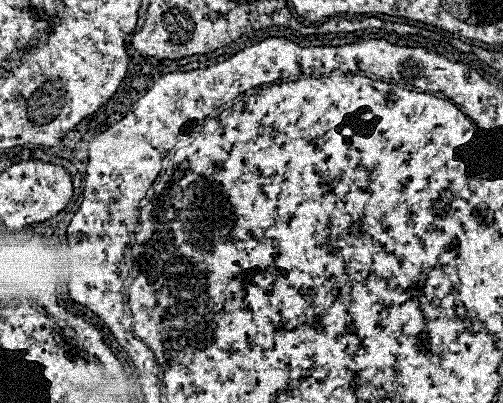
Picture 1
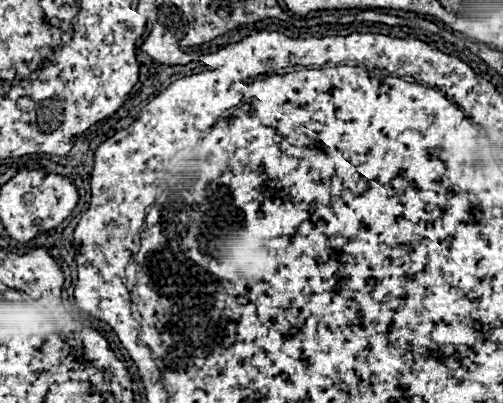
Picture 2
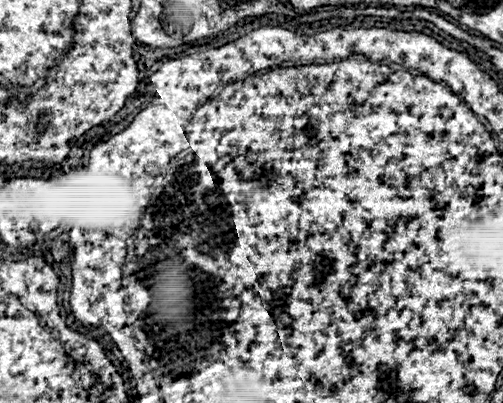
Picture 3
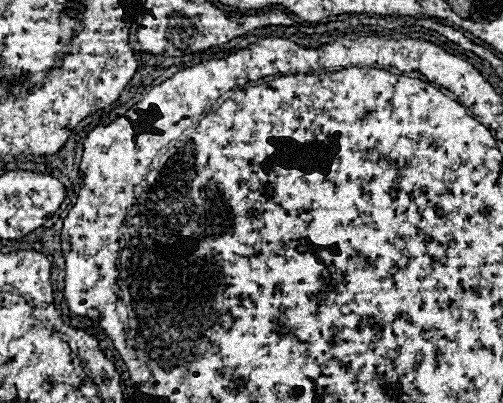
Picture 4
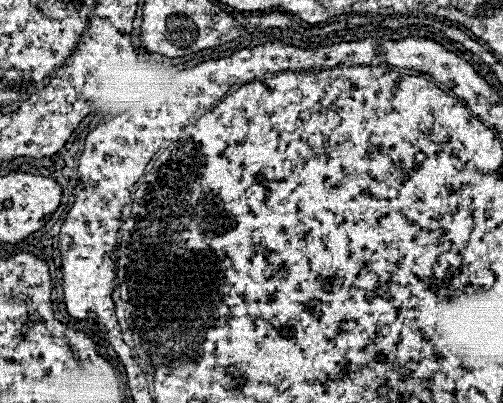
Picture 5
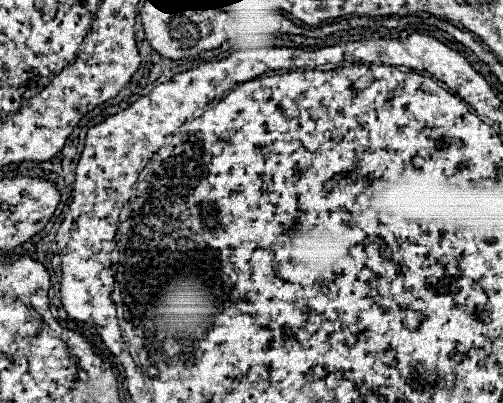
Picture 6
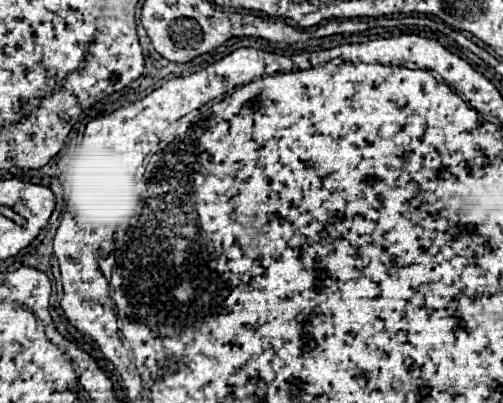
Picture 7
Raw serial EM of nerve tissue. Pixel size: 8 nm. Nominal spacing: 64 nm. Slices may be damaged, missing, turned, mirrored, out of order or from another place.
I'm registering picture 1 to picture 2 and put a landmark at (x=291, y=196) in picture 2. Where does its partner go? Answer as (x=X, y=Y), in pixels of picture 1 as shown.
(x=283, y=190)

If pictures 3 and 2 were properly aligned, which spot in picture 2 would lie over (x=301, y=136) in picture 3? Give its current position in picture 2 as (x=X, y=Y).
(x=314, y=152)

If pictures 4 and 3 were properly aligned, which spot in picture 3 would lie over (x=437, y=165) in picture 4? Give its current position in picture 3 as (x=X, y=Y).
(x=432, y=155)

